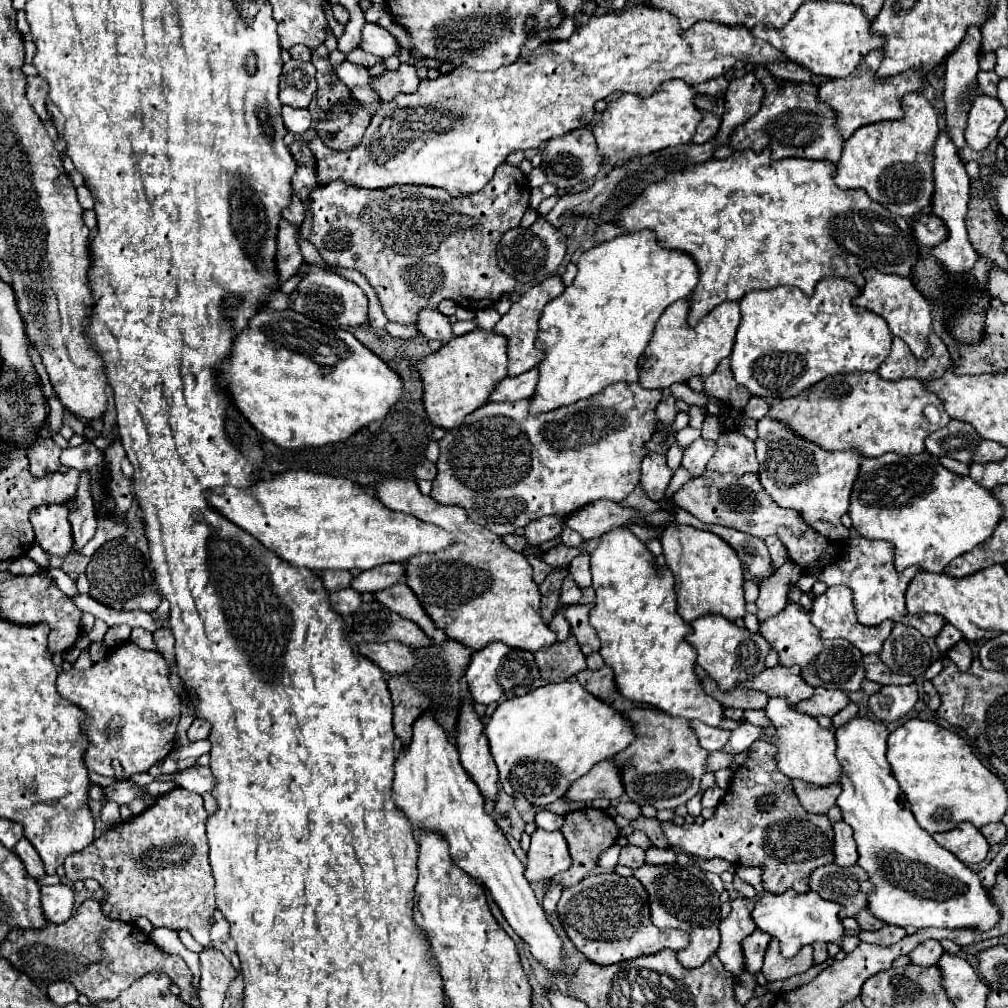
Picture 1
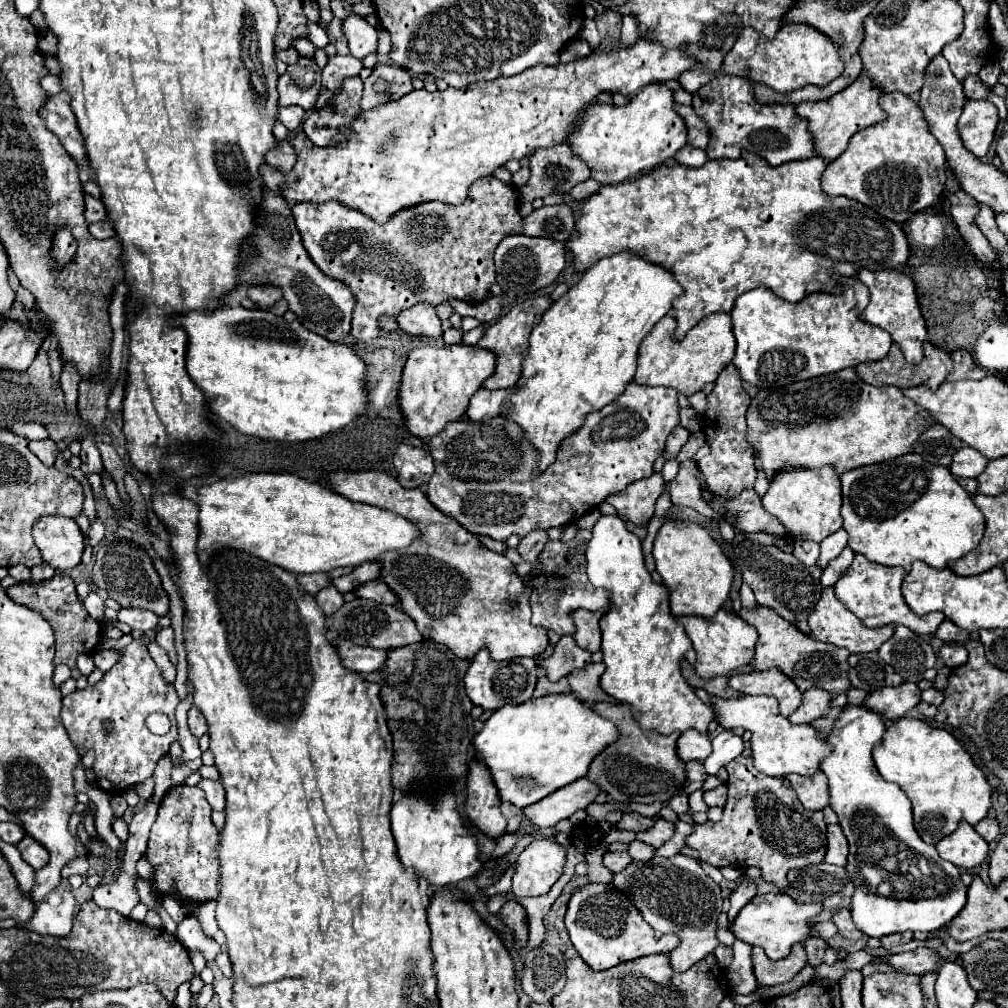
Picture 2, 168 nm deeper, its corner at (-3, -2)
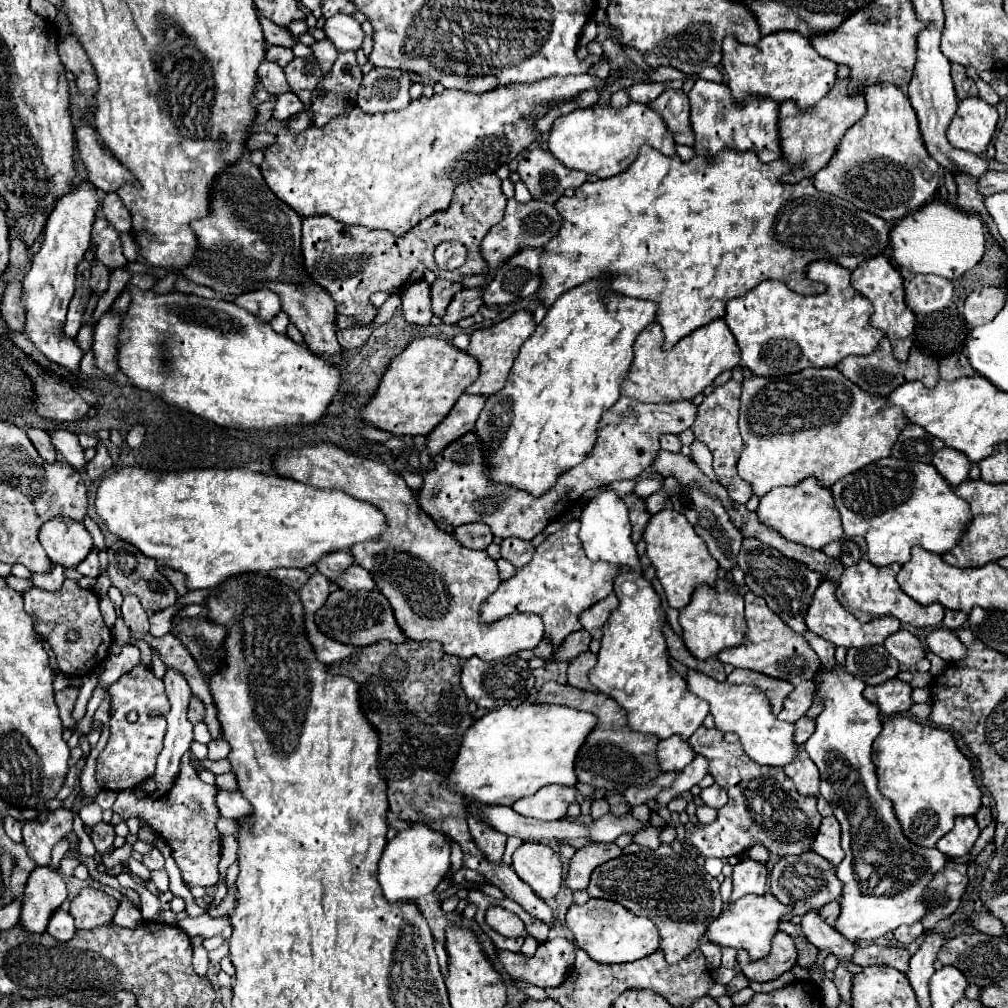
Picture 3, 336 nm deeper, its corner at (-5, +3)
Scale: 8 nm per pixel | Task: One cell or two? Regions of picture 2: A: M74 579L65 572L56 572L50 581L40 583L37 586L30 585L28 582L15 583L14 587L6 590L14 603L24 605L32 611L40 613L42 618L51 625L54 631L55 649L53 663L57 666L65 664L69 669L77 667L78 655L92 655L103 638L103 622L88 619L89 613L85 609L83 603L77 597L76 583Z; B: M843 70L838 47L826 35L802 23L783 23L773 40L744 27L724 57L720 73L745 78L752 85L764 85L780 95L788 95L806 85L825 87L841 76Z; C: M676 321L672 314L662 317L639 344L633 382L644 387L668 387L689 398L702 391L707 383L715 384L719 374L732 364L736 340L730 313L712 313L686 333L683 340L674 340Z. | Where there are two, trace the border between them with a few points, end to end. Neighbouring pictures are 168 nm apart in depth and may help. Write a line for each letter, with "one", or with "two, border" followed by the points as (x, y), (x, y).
A: one
B: one
C: one

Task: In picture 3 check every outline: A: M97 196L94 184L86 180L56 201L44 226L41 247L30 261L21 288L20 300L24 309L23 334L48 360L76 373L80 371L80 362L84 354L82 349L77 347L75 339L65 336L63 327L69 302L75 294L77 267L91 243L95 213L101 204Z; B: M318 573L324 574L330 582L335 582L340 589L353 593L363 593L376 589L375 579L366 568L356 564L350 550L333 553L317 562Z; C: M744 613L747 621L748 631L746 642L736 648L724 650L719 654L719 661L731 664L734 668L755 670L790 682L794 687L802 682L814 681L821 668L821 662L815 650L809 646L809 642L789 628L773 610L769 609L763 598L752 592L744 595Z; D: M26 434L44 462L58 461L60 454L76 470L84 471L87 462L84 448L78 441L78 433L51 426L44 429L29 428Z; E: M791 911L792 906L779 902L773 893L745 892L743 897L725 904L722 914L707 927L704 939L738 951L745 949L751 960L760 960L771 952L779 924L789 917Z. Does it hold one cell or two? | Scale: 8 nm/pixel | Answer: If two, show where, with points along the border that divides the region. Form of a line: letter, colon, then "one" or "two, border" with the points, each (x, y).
A: one
B: two, border (355, 564), (351, 565), (333, 580)
C: one
D: two, border (47, 428), (46, 433), (52, 445), (59, 453)
E: one

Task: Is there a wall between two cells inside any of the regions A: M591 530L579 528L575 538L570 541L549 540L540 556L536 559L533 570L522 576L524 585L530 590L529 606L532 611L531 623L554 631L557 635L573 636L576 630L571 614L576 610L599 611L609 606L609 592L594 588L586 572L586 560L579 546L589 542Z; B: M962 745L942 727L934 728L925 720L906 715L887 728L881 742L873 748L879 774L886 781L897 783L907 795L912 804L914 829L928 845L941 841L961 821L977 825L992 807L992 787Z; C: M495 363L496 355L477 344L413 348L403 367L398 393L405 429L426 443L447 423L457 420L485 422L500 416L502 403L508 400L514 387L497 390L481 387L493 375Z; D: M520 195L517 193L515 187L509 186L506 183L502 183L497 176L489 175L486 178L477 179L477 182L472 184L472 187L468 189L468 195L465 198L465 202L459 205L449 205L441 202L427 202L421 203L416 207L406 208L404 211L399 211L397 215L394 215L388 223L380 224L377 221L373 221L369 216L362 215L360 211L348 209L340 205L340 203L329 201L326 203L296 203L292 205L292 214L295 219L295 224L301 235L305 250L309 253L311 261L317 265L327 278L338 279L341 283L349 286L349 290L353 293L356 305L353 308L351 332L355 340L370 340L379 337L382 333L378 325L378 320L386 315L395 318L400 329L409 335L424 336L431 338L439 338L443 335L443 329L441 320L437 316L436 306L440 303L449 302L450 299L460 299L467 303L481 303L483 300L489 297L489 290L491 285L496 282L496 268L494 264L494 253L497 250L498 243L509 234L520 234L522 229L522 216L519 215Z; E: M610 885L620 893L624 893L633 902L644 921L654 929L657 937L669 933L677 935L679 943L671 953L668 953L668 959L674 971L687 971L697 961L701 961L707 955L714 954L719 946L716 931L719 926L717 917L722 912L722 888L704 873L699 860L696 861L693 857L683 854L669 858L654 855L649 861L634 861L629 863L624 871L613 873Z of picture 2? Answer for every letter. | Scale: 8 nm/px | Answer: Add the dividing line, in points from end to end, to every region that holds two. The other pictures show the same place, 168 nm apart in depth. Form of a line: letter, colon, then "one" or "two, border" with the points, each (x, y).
A: one
B: one
C: two, border (482, 388), (479, 388), (468, 399), (468, 404), (460, 417), (461, 419)
D: two, border (435, 306), (425, 301), (419, 301), (405, 308), (395, 319)
E: one

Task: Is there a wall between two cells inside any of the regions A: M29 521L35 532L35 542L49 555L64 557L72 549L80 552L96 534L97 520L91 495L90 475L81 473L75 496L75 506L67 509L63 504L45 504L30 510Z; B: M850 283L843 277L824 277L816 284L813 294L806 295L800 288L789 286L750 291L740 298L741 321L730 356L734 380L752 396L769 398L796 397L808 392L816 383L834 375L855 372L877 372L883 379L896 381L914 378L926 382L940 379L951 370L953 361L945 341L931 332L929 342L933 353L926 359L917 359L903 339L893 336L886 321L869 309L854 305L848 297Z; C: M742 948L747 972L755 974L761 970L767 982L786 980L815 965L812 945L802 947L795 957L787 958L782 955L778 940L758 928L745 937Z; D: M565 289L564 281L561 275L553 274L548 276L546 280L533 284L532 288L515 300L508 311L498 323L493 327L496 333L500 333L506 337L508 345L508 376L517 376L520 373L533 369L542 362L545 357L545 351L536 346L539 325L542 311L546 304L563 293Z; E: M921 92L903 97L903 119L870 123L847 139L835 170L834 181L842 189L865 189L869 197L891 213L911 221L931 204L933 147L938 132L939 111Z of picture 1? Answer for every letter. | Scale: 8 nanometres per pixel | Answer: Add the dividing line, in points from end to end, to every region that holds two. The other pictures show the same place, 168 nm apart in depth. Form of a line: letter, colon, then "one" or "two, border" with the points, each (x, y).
A: two, border (69, 509), (67, 519), (71, 529), (73, 548)
B: two, border (893, 336), (889, 352), (879, 365), (877, 372)
C: two, border (772, 938), (766, 947), (761, 969)
D: one
E: one

